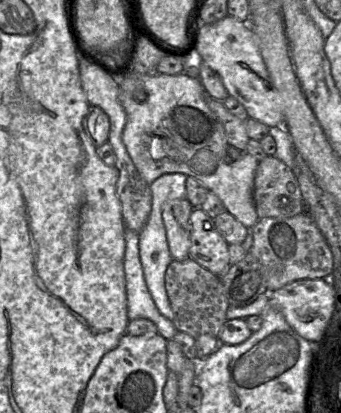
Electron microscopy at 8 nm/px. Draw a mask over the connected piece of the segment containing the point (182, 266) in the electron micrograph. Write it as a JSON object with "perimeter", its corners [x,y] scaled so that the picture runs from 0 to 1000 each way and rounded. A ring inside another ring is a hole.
{"perimeter":[[[563,625],[504,630],[484,661],[484,695],[507,755],[507,785],[528,804],[575,821],[587,811],[639,814],[666,777],[672,736],[642,668],[584,642]]]}

